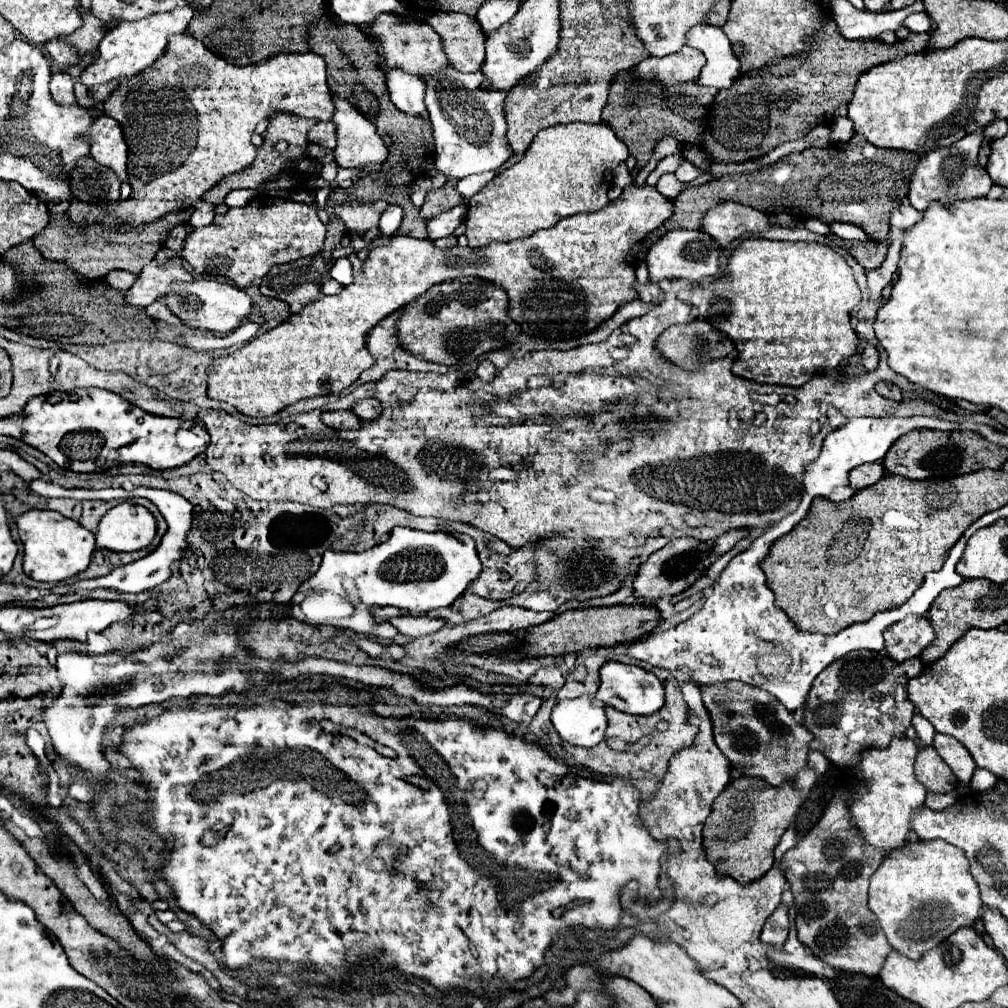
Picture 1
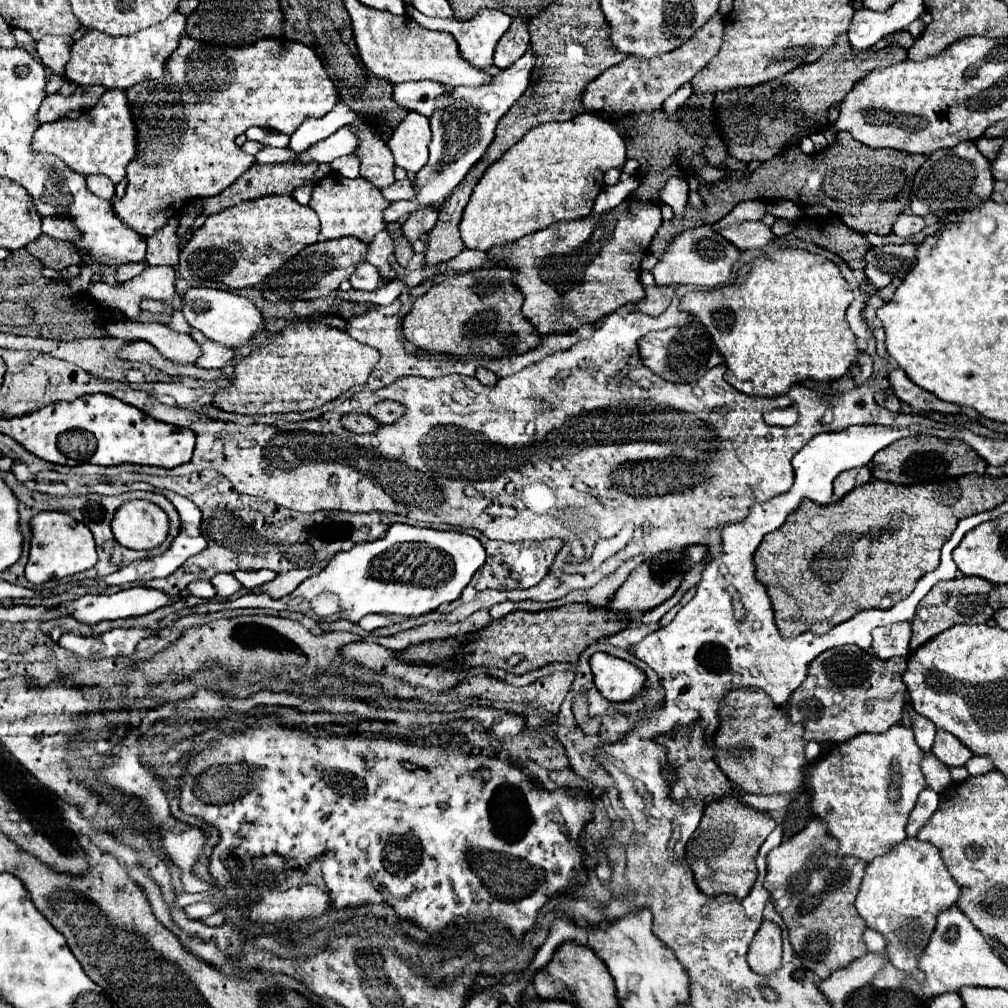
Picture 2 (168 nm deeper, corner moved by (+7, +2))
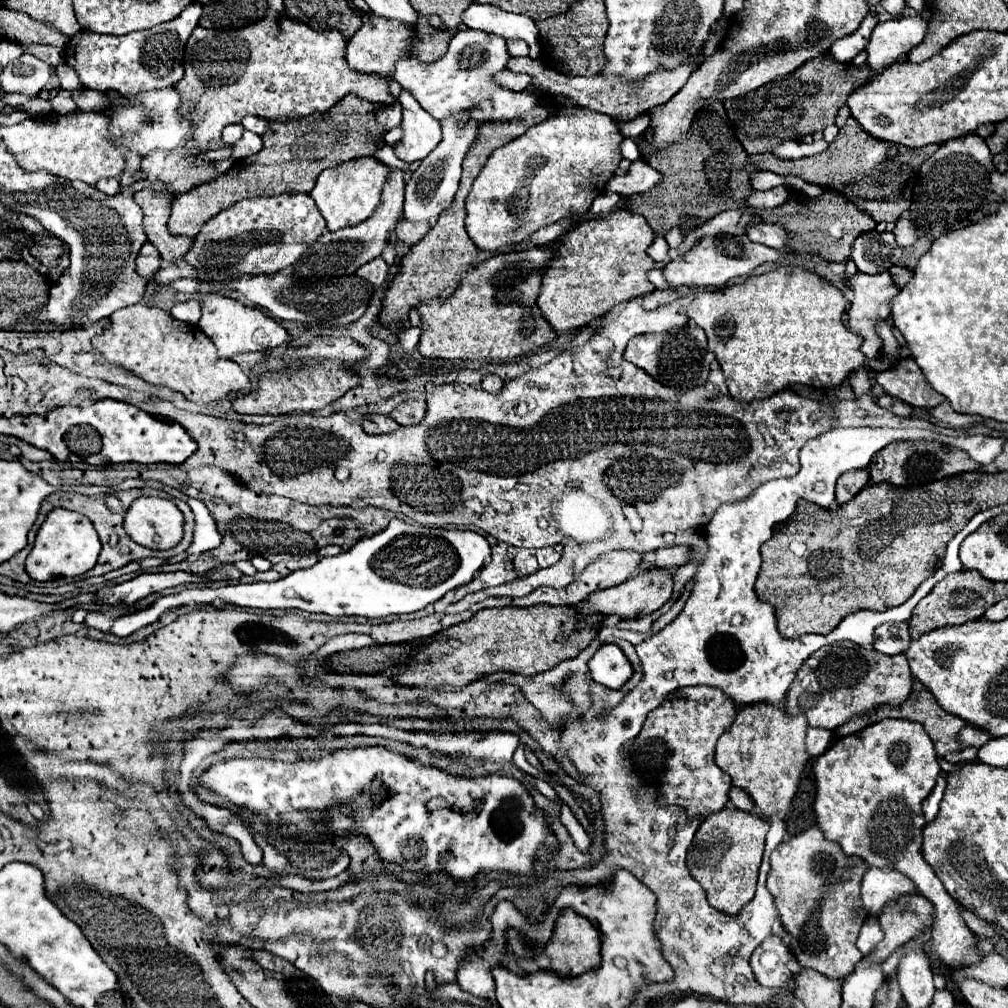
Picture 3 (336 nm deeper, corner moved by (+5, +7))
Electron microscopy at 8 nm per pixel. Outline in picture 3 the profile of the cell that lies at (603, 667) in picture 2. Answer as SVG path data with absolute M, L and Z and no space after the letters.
M601 645L589 661L589 673L593 681L609 689L621 689L631 679L633 667L617 645Z

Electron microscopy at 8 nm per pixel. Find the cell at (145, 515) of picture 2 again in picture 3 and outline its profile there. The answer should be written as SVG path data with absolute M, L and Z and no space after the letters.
M139 497L125 515L125 533L149 549L171 549L183 537L183 513L173 501Z

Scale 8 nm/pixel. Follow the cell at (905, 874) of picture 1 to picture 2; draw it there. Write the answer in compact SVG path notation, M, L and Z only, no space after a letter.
M907 838L887 856L879 856L867 864L855 908L865 918L869 928L883 934L889 950L889 962L909 974L903 982L903 988L913 992L917 998L923 998L923 972L919 972L917 958L929 944L937 914L945 908L951 908L957 898L959 886L955 886L955 880L947 874L947 868L943 868L939 850L935 850L935 846L929 842Z

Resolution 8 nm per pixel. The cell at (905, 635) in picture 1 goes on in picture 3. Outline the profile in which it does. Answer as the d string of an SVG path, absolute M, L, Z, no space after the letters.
M885 623L885 625L879 625L875 629L873 637L875 637L873 647L883 655L901 653L901 651L909 649L909 645L911 645L909 623Z

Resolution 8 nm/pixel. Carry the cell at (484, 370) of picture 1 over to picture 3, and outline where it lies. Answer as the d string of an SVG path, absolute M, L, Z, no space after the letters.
M489 373L489 375L483 377L481 387L483 387L485 391L489 391L489 393L497 393L497 391L501 391L501 387L503 387L503 379L497 377L497 375L493 375L493 373Z

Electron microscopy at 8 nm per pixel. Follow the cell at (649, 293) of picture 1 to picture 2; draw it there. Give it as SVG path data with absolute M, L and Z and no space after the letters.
M655 284L655 286L649 286L645 290L645 294L647 296L637 304L637 310L645 312L649 316L657 316L671 304L671 300L675 296L675 288L673 286L657 286Z

